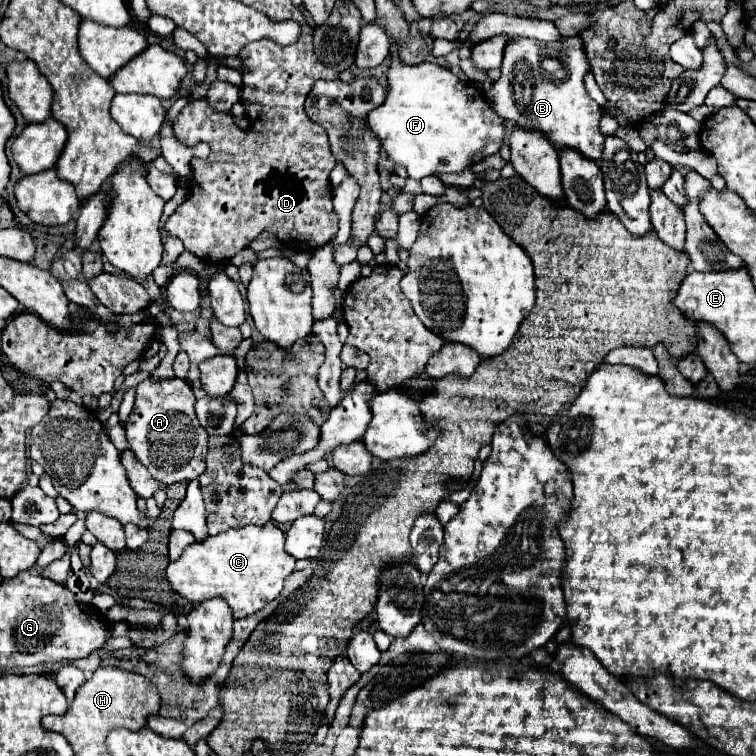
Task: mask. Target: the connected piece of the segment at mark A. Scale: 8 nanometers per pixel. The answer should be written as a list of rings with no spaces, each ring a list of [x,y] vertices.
[[[177,376],[161,382],[145,380],[137,386],[135,406],[125,422],[127,440],[137,460],[165,486],[183,480],[191,482],[205,472],[203,456],[195,456],[193,450],[207,450],[207,434],[201,430],[193,406],[193,388]]]

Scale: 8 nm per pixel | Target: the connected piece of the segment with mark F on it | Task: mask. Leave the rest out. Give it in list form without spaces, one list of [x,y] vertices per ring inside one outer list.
[[[393,62],[389,70],[389,90],[387,100],[379,108],[375,108],[369,118],[369,128],[379,136],[381,146],[385,148],[389,160],[395,164],[403,164],[409,170],[409,178],[421,180],[439,172],[461,172],[471,164],[471,156],[483,152],[483,156],[491,156],[501,150],[507,140],[505,134],[505,118],[501,118],[481,96],[471,96],[469,86],[461,84],[459,78],[437,64],[417,64],[407,66],[401,62]]]

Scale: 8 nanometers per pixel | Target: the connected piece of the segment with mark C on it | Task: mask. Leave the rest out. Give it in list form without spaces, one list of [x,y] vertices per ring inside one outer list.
[[[267,522],[265,526],[229,530],[207,538],[201,546],[187,546],[179,560],[167,566],[167,582],[173,592],[193,606],[219,596],[229,604],[235,620],[247,618],[275,600],[283,590],[285,578],[293,572],[297,560],[285,554],[283,544],[285,534],[273,522]]]

